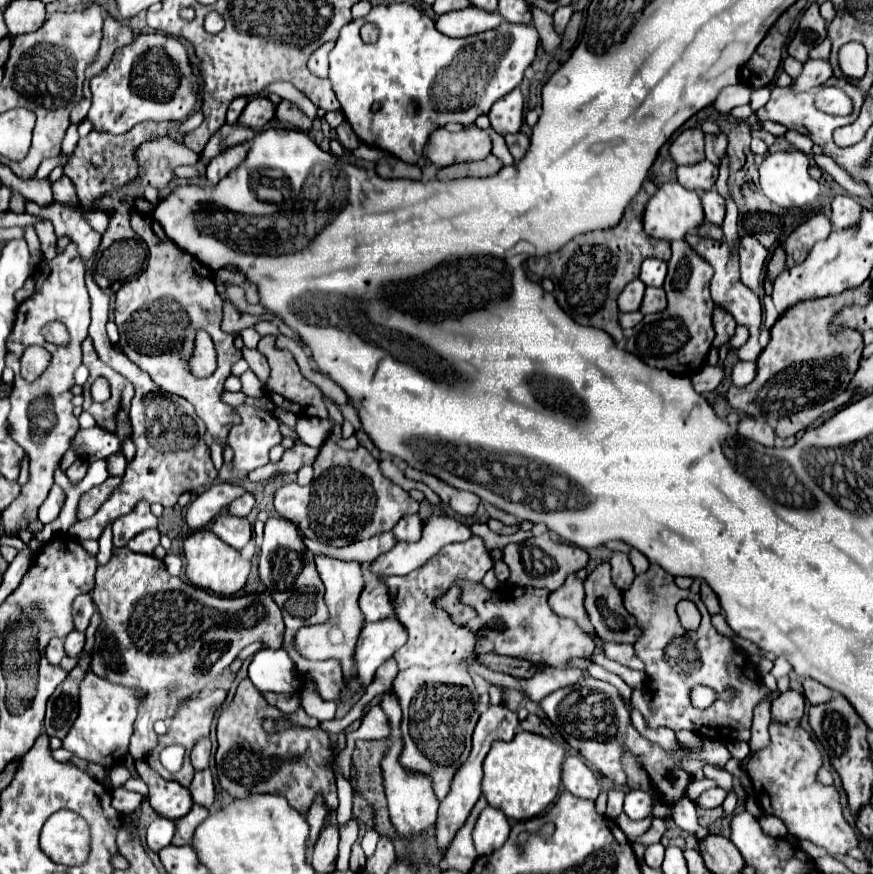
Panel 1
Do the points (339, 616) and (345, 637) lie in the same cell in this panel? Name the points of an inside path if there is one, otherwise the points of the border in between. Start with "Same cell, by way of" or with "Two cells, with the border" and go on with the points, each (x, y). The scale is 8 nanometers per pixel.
Same cell, by way of (347, 636)

